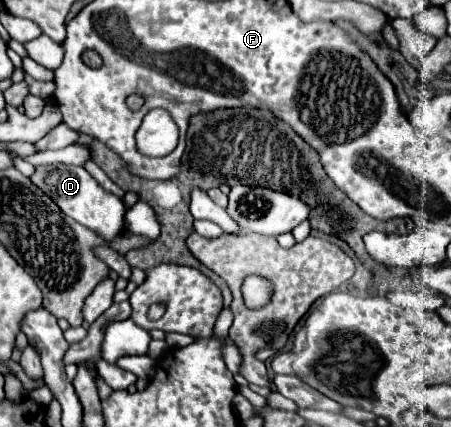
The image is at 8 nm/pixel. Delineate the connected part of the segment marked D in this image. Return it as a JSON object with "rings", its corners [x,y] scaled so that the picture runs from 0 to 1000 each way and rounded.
{"rings":[[[106,384],[80,389],[75,407],[67,412],[71,431],[80,431],[98,454],[106,454],[142,501],[160,506],[177,525],[195,529],[200,539],[217,543],[226,557],[248,562],[271,543],[275,529],[275,478],[262,459],[235,450],[182,389],[151,389],[151,384]]]}

